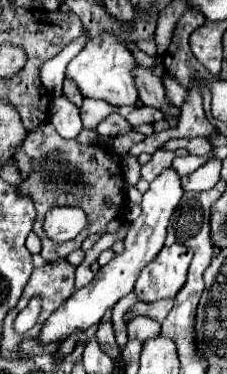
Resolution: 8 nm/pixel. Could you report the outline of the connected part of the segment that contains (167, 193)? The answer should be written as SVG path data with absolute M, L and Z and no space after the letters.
M167 168L159 178L155 178L151 182L149 190L143 194L143 212L141 212L141 216L137 220L131 222L129 232L127 232L127 236L123 240L123 244L125 244L123 252L115 254L113 260L95 274L95 278L91 280L89 286L85 286L81 290L75 290L73 296L67 302L63 302L57 310L53 310L49 322L45 322L45 326L41 328L41 332L37 336L37 340L43 346L65 342L73 332L79 332L79 330L85 332L89 326L99 324L101 318L105 316L105 312L109 308L113 308L123 296L127 296L133 290L141 270L163 248L165 230L167 230L167 224L169 224L169 218L171 218L173 210L177 208L181 196L183 196L181 178L175 174L173 168Z

